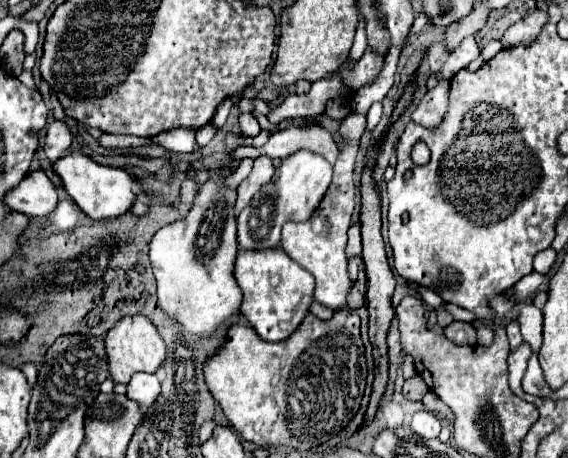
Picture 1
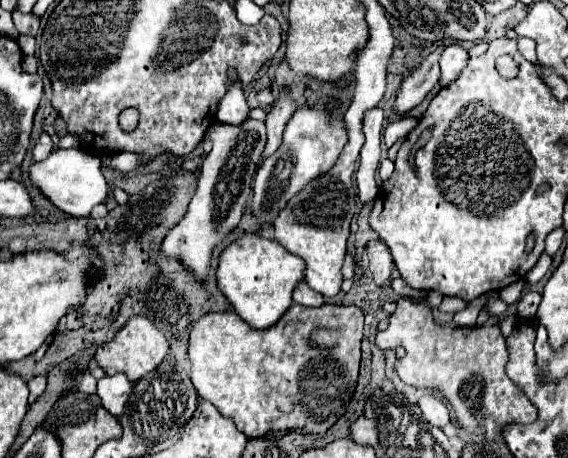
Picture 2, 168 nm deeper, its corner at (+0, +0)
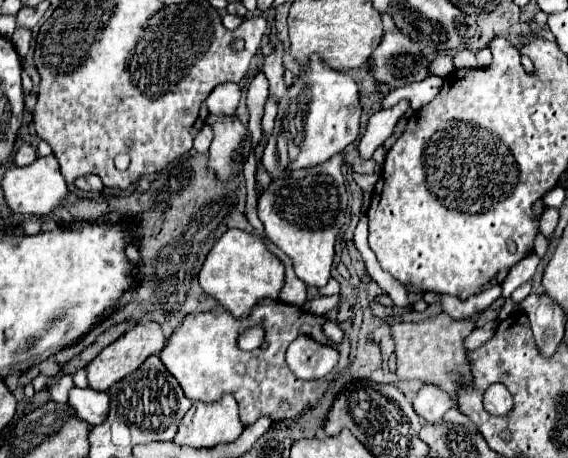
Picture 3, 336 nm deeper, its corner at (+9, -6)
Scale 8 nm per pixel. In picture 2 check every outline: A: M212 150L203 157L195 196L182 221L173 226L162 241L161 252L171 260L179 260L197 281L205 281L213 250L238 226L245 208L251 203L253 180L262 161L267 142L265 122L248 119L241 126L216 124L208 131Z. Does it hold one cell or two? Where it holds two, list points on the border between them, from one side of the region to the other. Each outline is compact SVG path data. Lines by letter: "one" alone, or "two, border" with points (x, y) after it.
A: one

